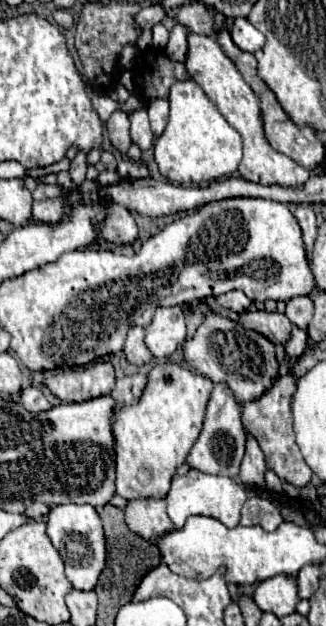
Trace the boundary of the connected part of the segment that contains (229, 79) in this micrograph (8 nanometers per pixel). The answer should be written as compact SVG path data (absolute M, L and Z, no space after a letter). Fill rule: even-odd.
M194 32L188 34L186 70L192 76L192 80L200 84L208 100L214 102L214 106L228 120L228 124L240 132L244 140L244 158L238 166L238 172L242 174L242 178L256 184L278 184L284 188L300 188L306 184L306 180L310 178L310 172L302 168L298 162L294 162L292 158L272 150L272 146L266 142L262 132L262 116L258 112L258 96L242 80L238 68L222 52L222 48L216 44L214 38L206 34L194 34Z

